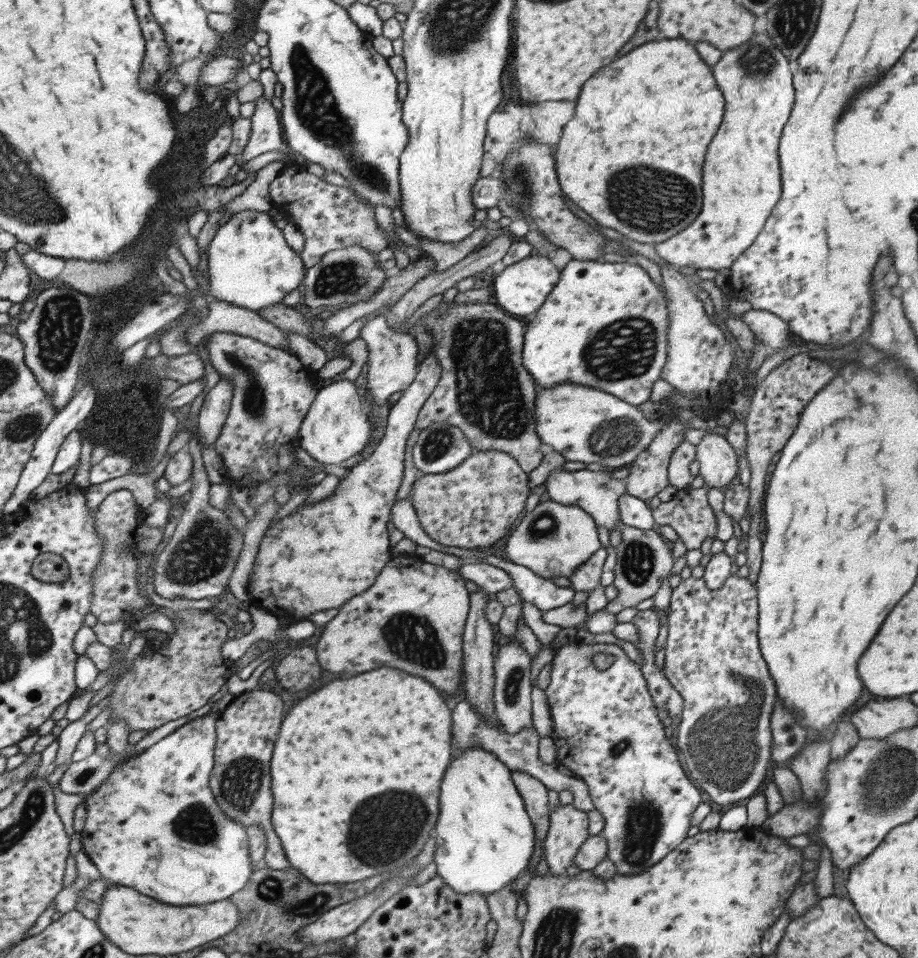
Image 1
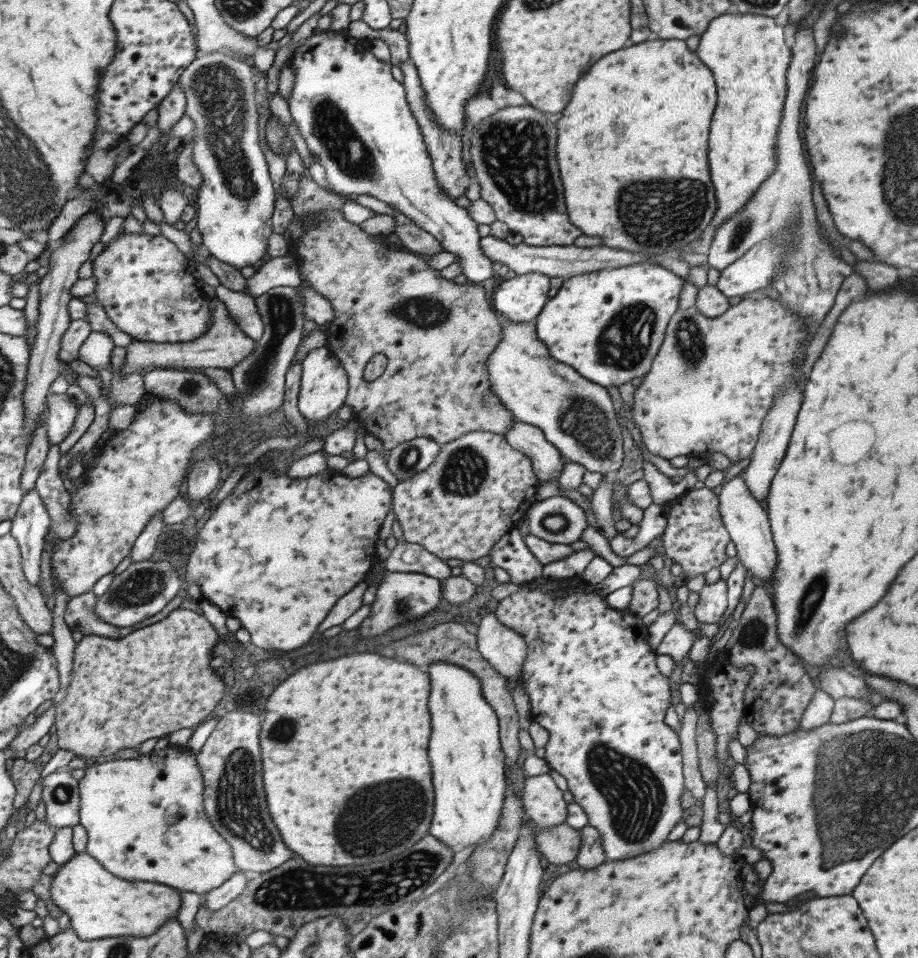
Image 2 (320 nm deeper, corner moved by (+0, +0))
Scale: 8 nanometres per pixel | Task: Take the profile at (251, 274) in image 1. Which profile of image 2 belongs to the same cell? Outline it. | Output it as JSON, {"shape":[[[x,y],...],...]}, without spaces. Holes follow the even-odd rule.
{"shape":[[[213,51],[208,53],[198,52],[196,57],[184,68],[183,73],[178,79],[179,87],[185,95],[184,114],[189,116],[191,122],[193,122],[193,130],[190,134],[192,135],[193,143],[191,147],[191,160],[197,167],[199,174],[201,174],[201,182],[199,186],[196,187],[195,199],[192,205],[197,206],[197,208],[194,209],[196,211],[194,218],[197,218],[195,222],[202,238],[202,247],[215,260],[221,261],[226,265],[234,266],[237,270],[240,270],[243,266],[252,267],[253,264],[257,264],[257,262],[261,260],[262,256],[265,256],[266,240],[272,231],[271,216],[273,216],[272,210],[275,202],[273,184],[269,179],[263,152],[257,143],[257,119],[259,118],[257,102],[255,101],[255,81],[257,77],[258,74],[249,61],[234,57],[225,51]]]}

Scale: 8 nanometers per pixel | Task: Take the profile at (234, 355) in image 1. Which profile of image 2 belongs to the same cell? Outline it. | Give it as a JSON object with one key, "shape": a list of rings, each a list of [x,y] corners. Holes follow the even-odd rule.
{"shape":[[[119,230],[91,260],[92,277],[95,279],[93,296],[106,317],[121,332],[137,341],[156,343],[189,342],[199,338],[211,324],[211,306],[197,290],[194,277],[195,265],[163,235],[146,233],[130,234]]]}

